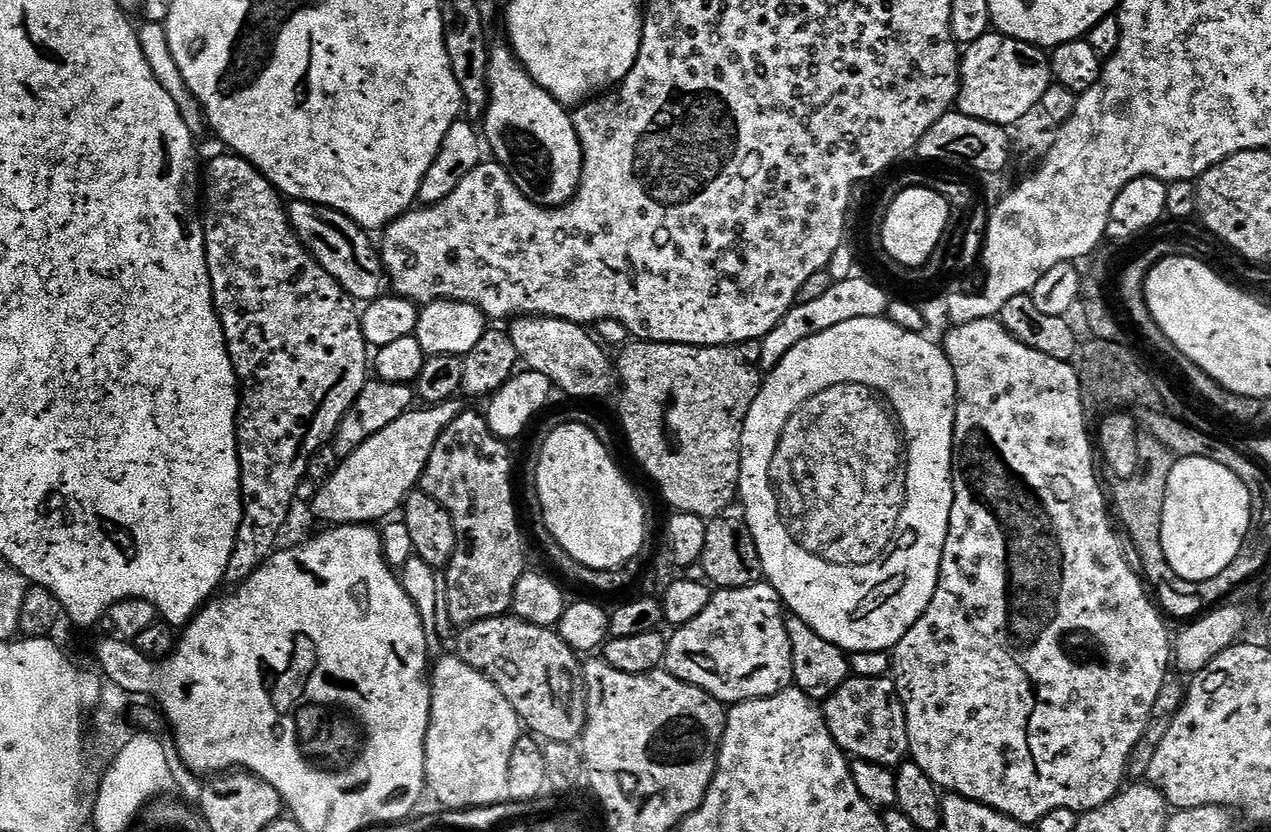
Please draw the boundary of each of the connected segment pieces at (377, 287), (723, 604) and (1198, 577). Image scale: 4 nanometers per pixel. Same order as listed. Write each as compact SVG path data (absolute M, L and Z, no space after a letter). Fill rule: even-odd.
M307 200L291 201L286 211L292 231L300 243L319 265L343 286L344 292L351 296L353 301L365 304L385 295L388 288L387 273L365 229L358 227L348 216Z
M767 582L713 591L706 608L667 637L663 671L698 686L725 706L770 698L789 687L792 678L785 619L780 595Z
M1181 456L1175 461L1166 483L1161 538L1166 562L1170 562L1178 578L1186 578L1186 582L1216 582L1218 574L1224 573L1230 562L1238 558L1238 550L1242 550L1251 526L1252 495L1238 474L1216 460L1201 456Z

